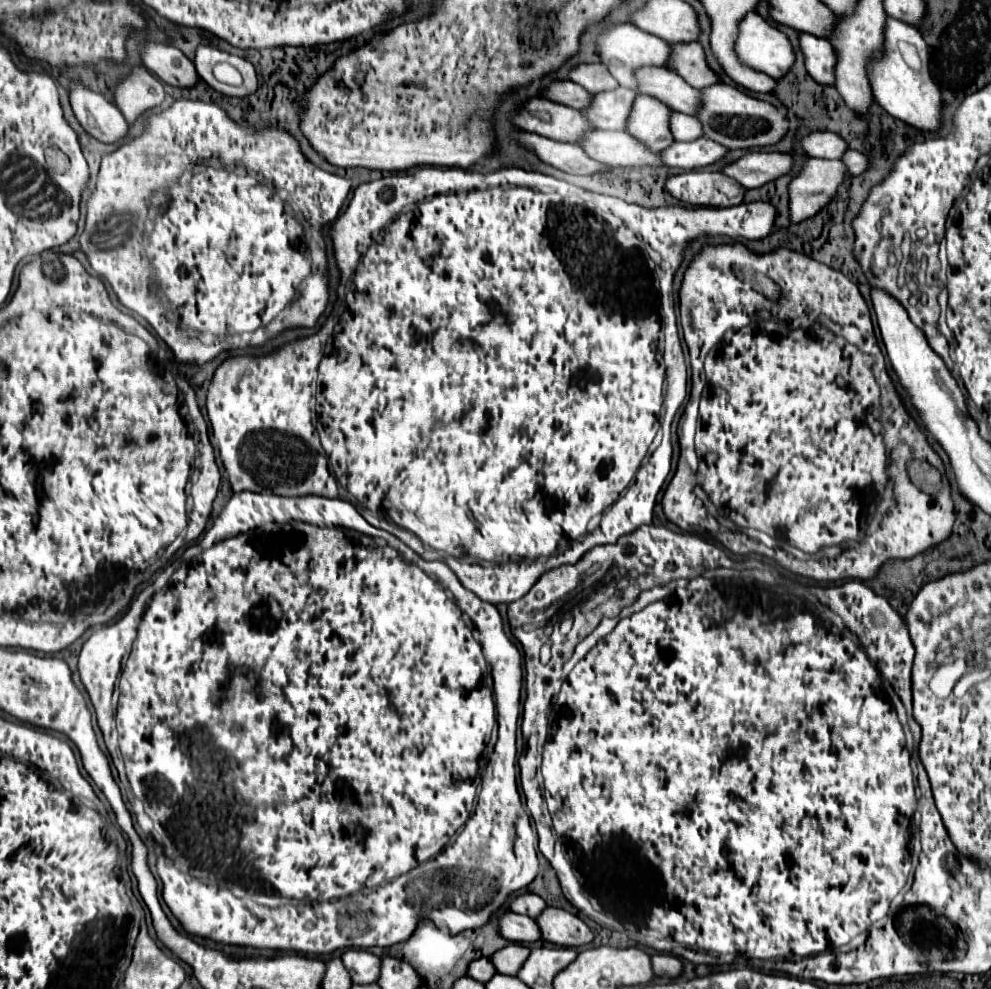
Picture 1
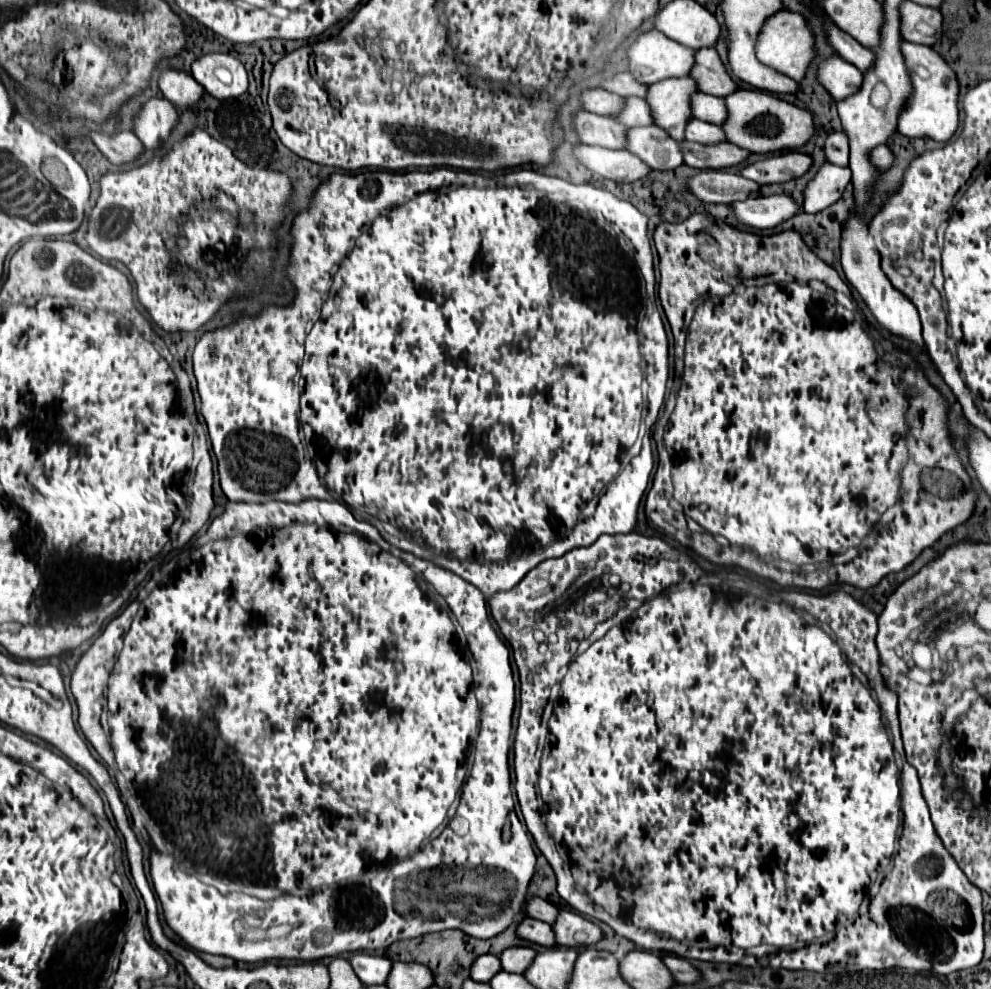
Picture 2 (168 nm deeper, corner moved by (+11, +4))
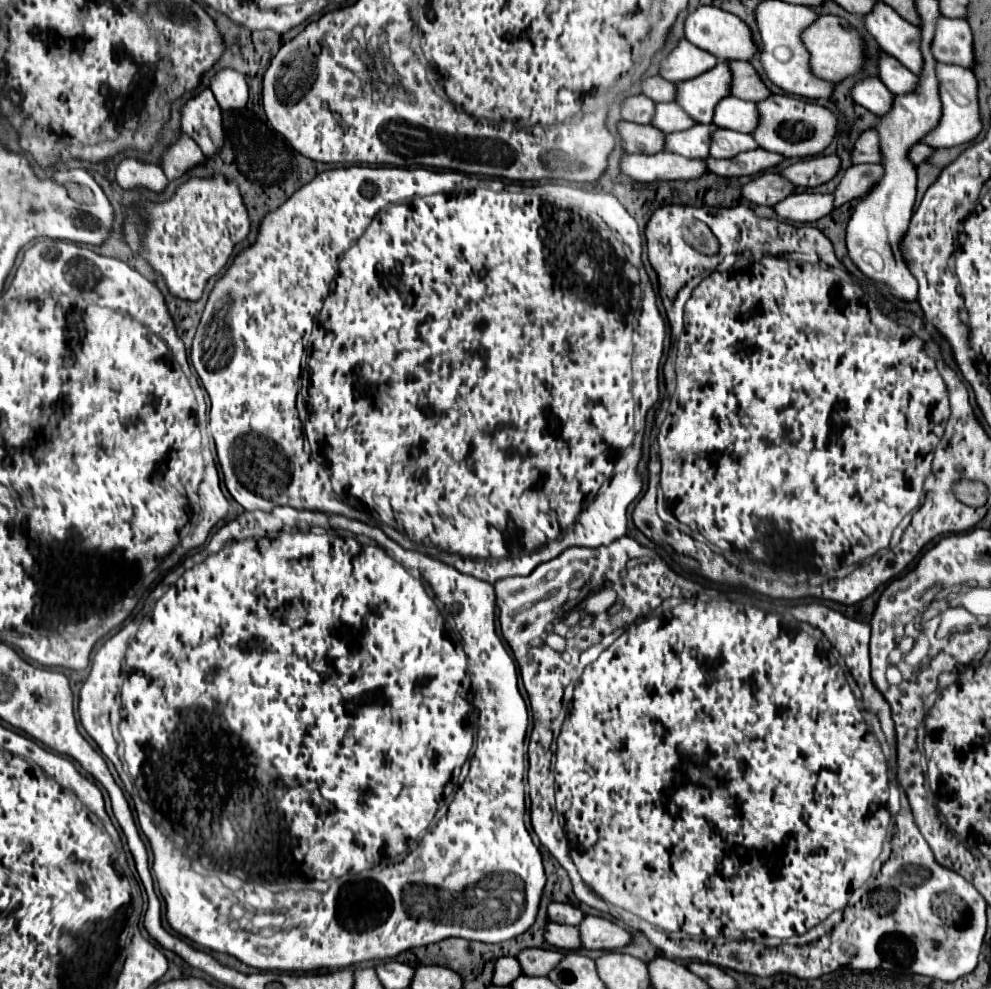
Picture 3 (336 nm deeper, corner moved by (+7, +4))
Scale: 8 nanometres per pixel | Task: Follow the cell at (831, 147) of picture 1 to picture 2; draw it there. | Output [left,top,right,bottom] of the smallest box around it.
[824,133,848,165]

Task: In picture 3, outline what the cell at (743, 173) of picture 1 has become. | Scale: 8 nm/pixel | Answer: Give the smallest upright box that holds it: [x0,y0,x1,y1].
[782,155,840,187]

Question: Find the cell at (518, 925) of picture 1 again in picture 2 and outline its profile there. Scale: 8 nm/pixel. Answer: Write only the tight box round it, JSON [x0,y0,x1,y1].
[516,919,556,947]

